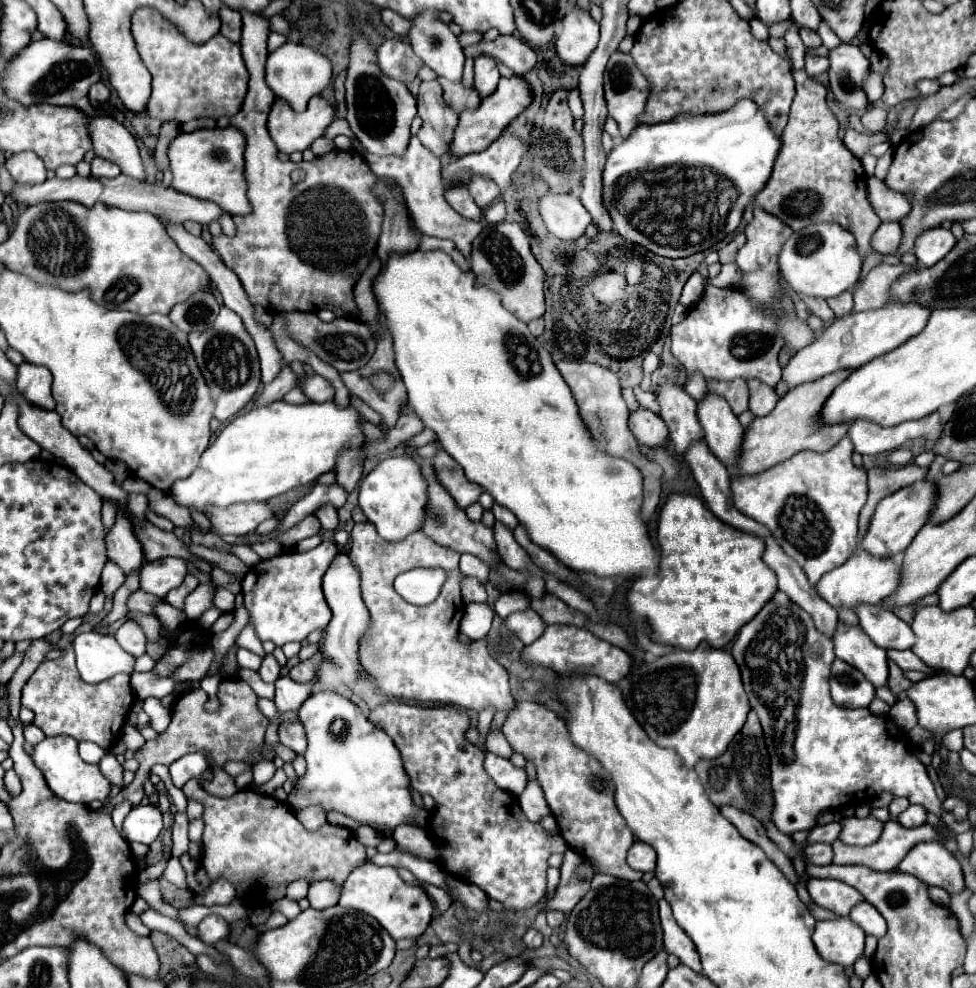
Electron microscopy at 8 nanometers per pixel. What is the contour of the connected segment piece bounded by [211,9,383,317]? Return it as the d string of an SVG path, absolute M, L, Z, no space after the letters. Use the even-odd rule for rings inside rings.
M241 11L243 15L243 37L241 51L251 75L249 91L245 103L237 115L231 117L231 125L245 135L245 179L247 179L247 197L251 203L249 215L235 215L235 237L219 235L211 239L211 247L219 253L223 263L235 271L251 303L263 305L271 313L279 311L319 311L331 309L337 317L355 317L357 307L353 301L353 285L357 277L357 267L367 267L373 249L377 245L383 221L383 201L371 193L373 181L379 181L365 163L365 159L355 151L331 151L327 155L315 157L313 161L279 161L275 143L267 133L267 115L275 101L269 85L265 83L265 61L267 61L267 37L269 37L269 19Z

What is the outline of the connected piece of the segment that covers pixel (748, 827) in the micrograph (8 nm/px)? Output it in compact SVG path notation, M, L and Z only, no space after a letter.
M721 805L719 809L721 809L721 813L739 829L739 833L741 833L745 839L753 841L755 845L759 845L759 847L767 853L767 857L783 871L783 875L785 875L791 883L797 883L797 873L795 873L795 869L793 869L791 859L789 859L783 851L779 851L779 847L767 837L765 827L763 827L755 817L751 817L749 813L743 813L741 809L735 809L735 807L731 807L731 805Z

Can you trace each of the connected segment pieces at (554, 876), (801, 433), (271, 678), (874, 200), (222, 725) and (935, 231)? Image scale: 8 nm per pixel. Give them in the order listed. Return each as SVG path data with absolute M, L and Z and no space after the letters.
M551 867L551 869L547 871L547 899L551 899L551 897L555 895L557 883L559 883L559 869Z
M843 369L843 373L831 373L831 377L821 377L819 381L809 381L807 385L797 385L791 389L783 399L779 399L777 407L765 415L757 417L751 427L745 431L745 441L743 441L743 453L739 459L739 467L735 467L735 475L755 475L761 471L767 471L775 467L777 463L787 461L799 451L817 451L825 453L831 447L839 443L847 435L849 423L837 423L837 425L827 425L819 421L819 413L827 401L827 397L833 393L833 389L847 379L851 371Z
M267 655L267 657L263 659L263 665L261 665L259 673L261 673L263 681L267 681L267 683L275 683L275 681L279 679L279 675L281 675L281 667L279 667L279 663L275 661L273 655Z
M869 177L867 181L867 199L875 213L885 221L899 221L911 211L911 203L897 191L891 191L883 181L877 177Z
M231 677L231 679L223 679L219 685L219 709L215 713L207 713L205 711L205 703L207 703L207 693L203 689L197 691L185 691L179 701L177 701L177 711L175 707L171 709L171 723L169 727L157 735L157 739L147 741L143 749L139 749L135 753L137 761L141 763L141 767L137 769L137 775L133 779L131 785L127 785L115 799L111 799L101 811L111 813L115 803L121 803L123 799L133 801L135 805L139 805L145 797L143 791L143 783L145 779L149 779L151 775L151 767L157 763L163 765L171 765L173 761L177 761L179 757L187 755L187 753L195 753L195 751L209 751L211 757L215 759L215 765L223 767L225 761L245 761L249 759L249 753L253 753L265 739L265 729L269 719L259 711L257 707L257 695L255 691L241 679Z
M933 227L923 231L917 239L915 239L915 247L913 253L919 261L919 265L923 267L931 267L935 265L935 261L941 261L955 245L955 237L949 229L943 227Z

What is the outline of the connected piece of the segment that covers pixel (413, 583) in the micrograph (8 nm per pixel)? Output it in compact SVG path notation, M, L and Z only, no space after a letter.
M415 567L395 579L395 591L413 605L429 605L441 591L447 573L439 567Z

